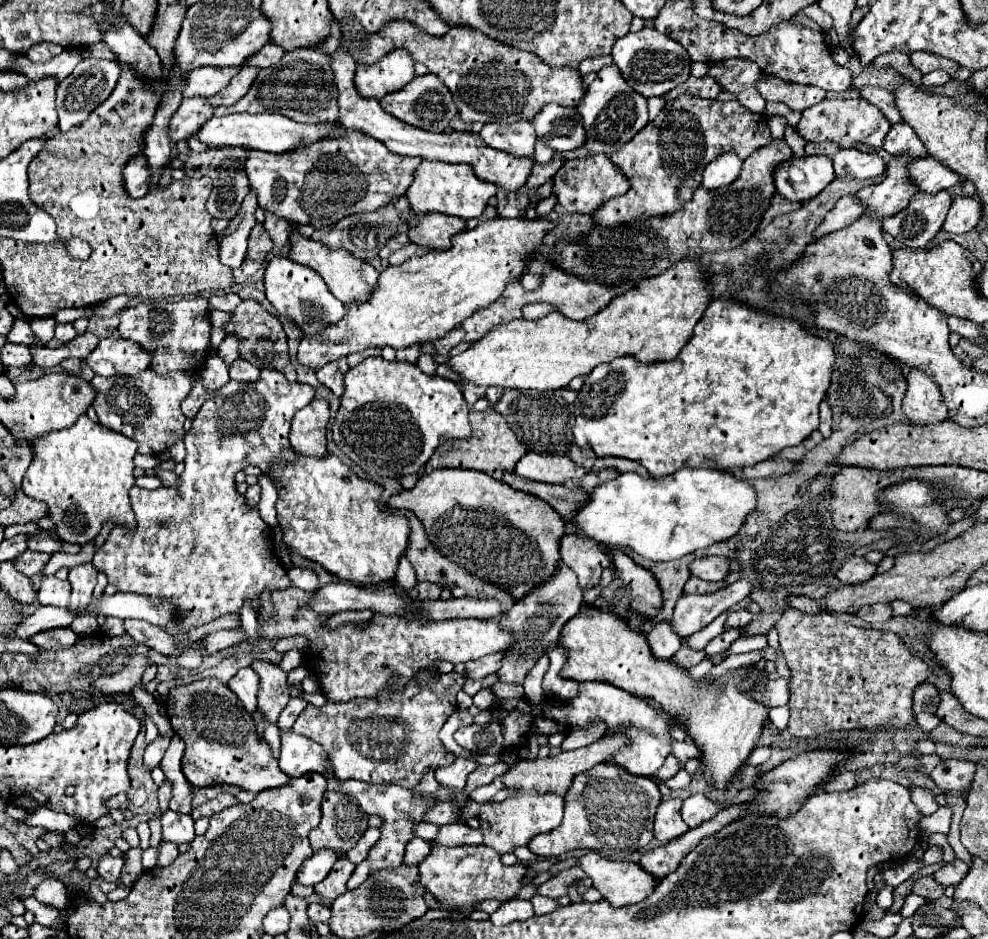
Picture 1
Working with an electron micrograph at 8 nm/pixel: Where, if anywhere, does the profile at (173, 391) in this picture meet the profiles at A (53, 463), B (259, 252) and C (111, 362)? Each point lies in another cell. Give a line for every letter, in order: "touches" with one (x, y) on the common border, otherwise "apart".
A: touches (121, 434)
B: apart
C: touches (122, 375)

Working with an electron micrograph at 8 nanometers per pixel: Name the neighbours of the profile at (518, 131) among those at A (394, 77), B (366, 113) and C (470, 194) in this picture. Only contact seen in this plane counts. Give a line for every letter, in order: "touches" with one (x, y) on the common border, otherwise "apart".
A: apart
B: touches (501, 149)
C: apart

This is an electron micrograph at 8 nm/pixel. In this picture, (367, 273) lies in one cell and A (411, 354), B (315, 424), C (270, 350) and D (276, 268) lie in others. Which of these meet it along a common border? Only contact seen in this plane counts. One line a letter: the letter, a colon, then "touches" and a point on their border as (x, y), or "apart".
A: apart
B: apart
C: apart
D: touches (319, 276)

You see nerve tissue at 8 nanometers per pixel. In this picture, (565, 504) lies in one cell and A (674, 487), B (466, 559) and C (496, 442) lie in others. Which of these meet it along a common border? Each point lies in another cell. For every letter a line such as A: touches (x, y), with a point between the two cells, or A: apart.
A: touches (576, 508)
B: touches (535, 496)
C: touches (504, 472)

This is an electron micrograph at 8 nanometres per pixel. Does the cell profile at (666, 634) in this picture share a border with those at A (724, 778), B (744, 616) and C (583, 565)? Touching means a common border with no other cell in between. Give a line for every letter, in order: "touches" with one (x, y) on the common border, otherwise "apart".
A: touches (653, 652)
B: apart
C: apart

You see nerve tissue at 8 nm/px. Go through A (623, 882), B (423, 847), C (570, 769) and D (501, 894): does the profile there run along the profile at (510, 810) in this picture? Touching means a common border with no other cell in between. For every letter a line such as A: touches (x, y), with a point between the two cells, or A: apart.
A: apart
B: apart
C: touches (541, 792)
D: touches (492, 848)

